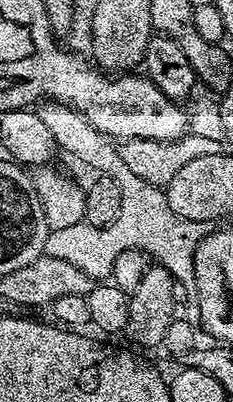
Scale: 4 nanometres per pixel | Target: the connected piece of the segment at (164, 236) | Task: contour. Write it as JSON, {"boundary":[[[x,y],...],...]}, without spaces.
{"boundary":[[[121,168],[121,176],[117,176],[115,182],[118,180],[121,180],[121,184],[119,185],[121,220],[117,220],[117,224],[111,222],[106,228],[96,228],[82,222],[77,225],[64,227],[61,230],[50,231],[47,242],[45,243],[44,255],[71,262],[76,269],[83,270],[83,273],[89,275],[91,279],[101,282],[106,278],[112,277],[115,258],[120,252],[138,248],[140,252],[145,253],[146,257],[152,258],[158,265],[165,267],[173,276],[174,281],[180,287],[182,284],[186,288],[187,293],[195,293],[193,255],[199,246],[199,242],[207,234],[206,225],[199,221],[184,220],[178,214],[173,213],[168,208],[167,198],[160,187],[149,184],[136,174],[125,172],[125,168]]]}

